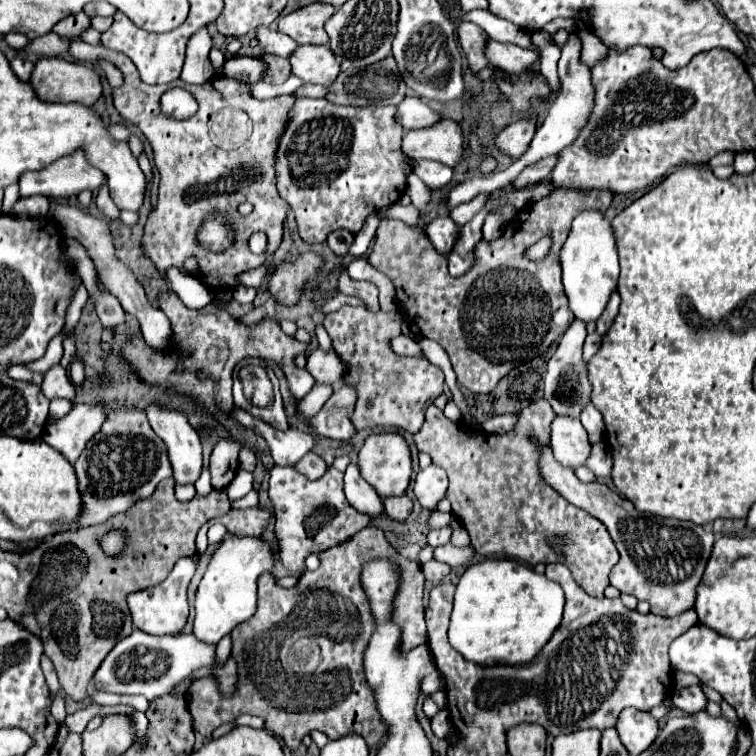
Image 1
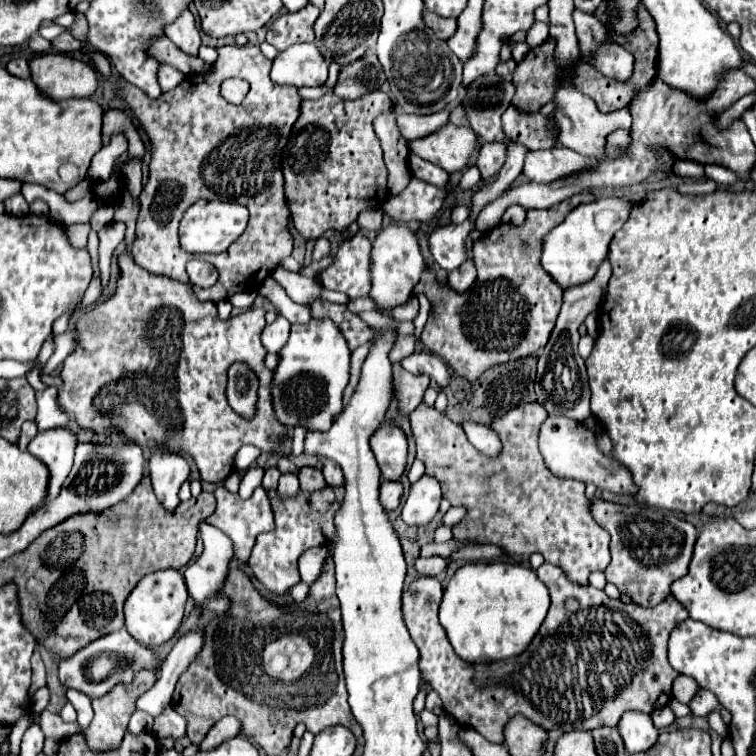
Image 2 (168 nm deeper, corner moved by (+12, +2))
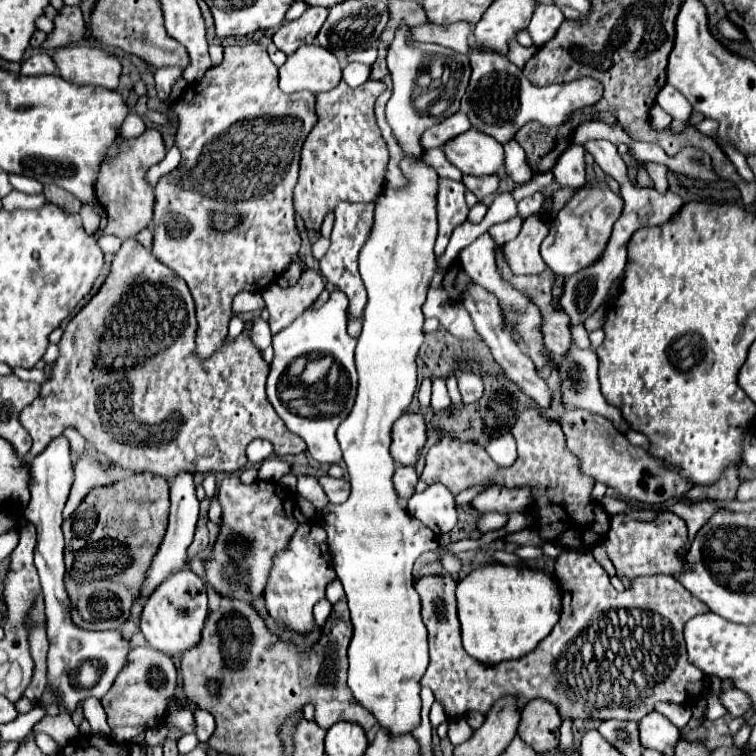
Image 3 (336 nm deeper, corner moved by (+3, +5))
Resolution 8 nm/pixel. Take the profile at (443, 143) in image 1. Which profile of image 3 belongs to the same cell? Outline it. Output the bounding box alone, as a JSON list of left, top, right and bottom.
[443,128,505,176]

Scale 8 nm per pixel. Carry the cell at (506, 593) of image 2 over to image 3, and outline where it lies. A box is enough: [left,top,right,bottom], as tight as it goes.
[457,564,561,664]

